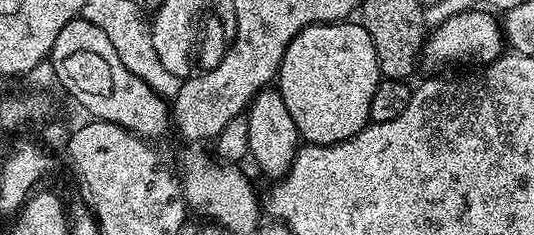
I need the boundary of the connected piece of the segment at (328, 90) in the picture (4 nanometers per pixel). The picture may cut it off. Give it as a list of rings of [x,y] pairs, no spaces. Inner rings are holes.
[[[344,20],[306,26],[295,37],[279,65],[277,89],[281,100],[285,100],[285,108],[289,108],[289,116],[293,116],[293,124],[297,124],[300,139],[312,146],[332,146],[357,136],[369,125],[369,104],[373,104],[373,92],[377,92],[379,81],[379,61],[369,32],[358,21]]]

